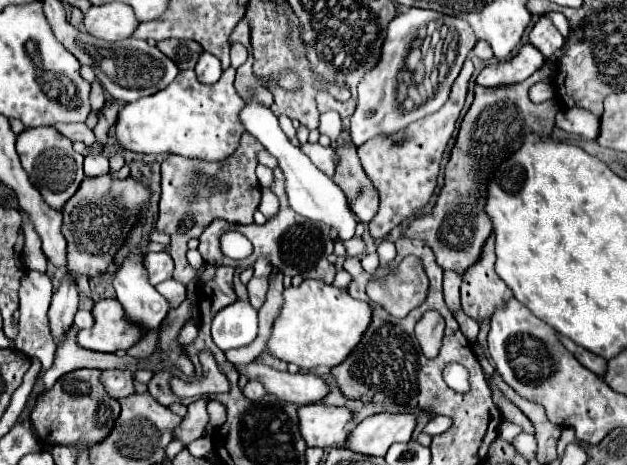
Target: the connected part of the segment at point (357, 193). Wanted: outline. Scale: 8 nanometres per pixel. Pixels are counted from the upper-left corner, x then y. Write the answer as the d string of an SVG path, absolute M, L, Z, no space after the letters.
M350 141L338 145L336 153L340 157L340 163L336 165L334 183L340 185L340 189L348 197L348 205L354 211L354 215L362 223L370 223L370 219L376 215L380 205L378 189L372 187L374 183L370 183L370 179L362 171L358 149Z

